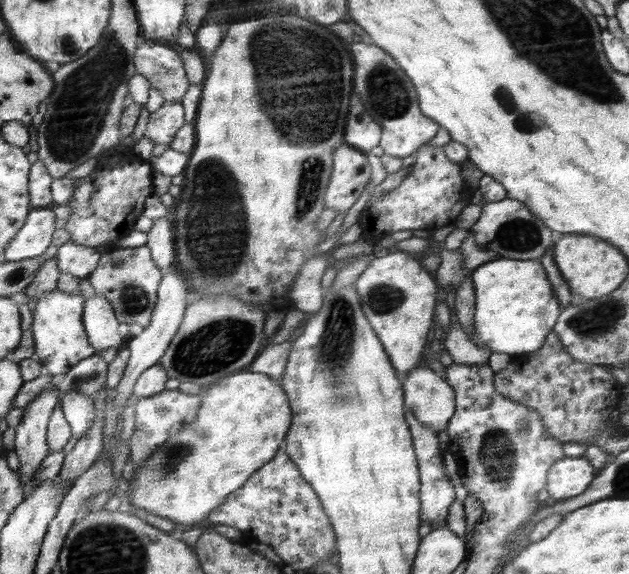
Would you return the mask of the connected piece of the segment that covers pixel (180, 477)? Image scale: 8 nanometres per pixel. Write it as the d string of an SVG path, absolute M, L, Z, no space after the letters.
M243 370L210 384L202 391L198 420L160 446L142 466L135 468L132 501L140 509L179 523L198 525L227 495L268 463L285 440L292 421L292 409L282 386L262 373Z

